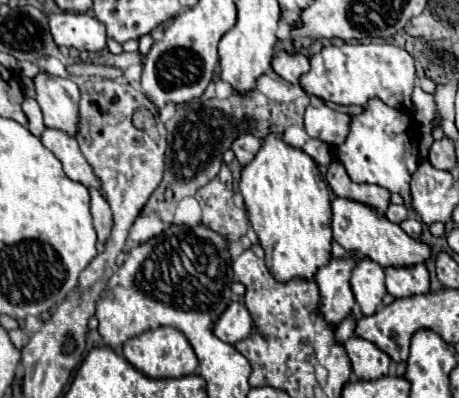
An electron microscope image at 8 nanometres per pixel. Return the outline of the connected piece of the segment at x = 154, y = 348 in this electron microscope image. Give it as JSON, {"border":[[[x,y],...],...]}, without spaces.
{"border":[[[168,326],[146,330],[140,336],[126,340],[122,346],[122,354],[130,364],[134,364],[140,372],[144,372],[150,378],[180,378],[194,374],[198,368],[198,358],[186,336],[180,330]]]}

